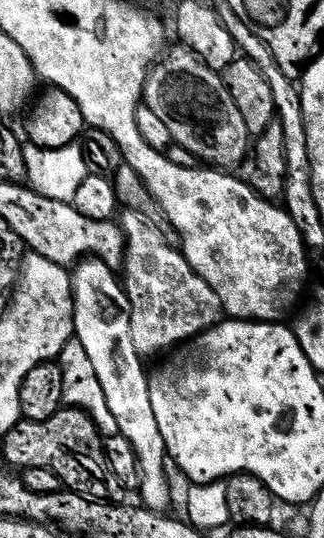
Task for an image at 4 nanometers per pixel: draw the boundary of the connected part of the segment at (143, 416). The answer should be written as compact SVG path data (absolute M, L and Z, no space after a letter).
M98 259L78 262L70 276L71 302L75 308L74 338L85 347L93 363L94 374L104 393L104 403L108 405L109 415L113 415L116 420L118 436L129 439L133 447L135 462L139 464L138 496L143 496L142 504L146 508L166 510L166 505L171 501L171 485L166 477L169 458L165 439L157 427L157 417L153 415L153 403L149 399L149 373L143 370L144 358L133 347L127 290L123 288L112 266Z

